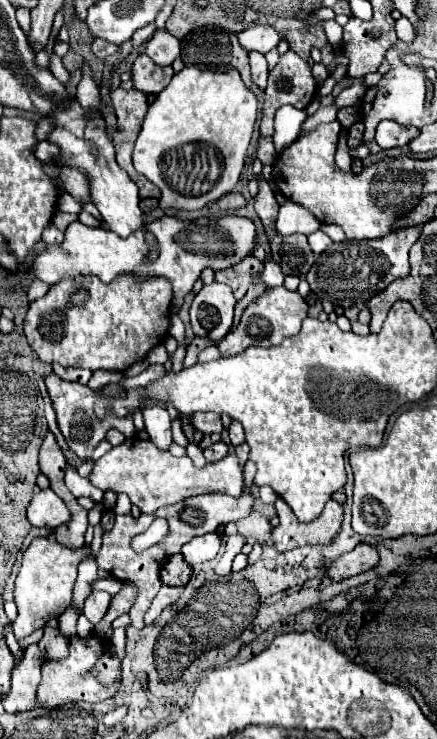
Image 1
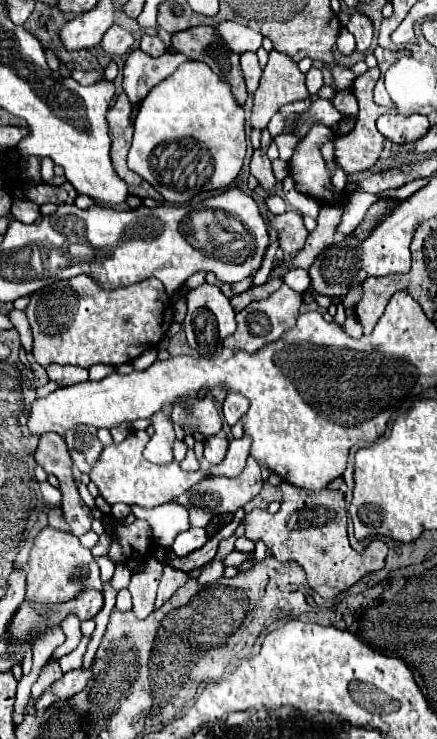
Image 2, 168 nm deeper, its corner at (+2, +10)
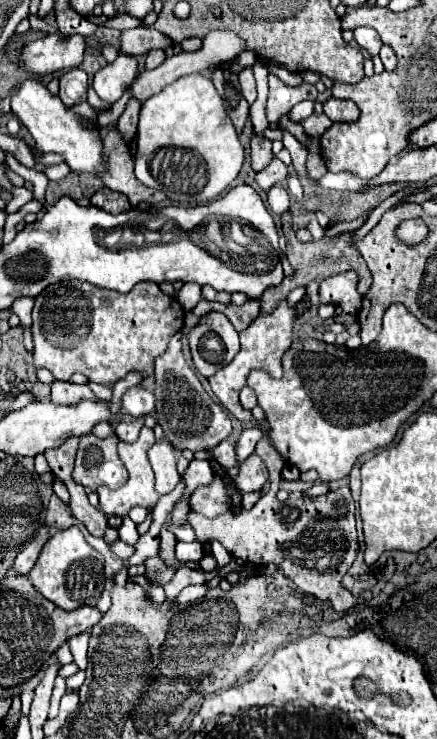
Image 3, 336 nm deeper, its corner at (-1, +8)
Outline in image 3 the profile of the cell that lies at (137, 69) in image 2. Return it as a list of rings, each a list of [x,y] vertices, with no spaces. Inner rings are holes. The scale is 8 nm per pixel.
[[[129,100],[125,112],[123,112],[121,118],[117,120],[117,132],[123,136],[123,140],[125,140],[127,144],[131,144],[131,140],[135,138],[139,110],[141,110],[141,104],[139,104],[137,100]]]

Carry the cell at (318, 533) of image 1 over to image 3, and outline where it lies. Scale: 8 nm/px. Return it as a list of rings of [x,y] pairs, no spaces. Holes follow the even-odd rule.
[[[349,486],[337,488],[327,496],[291,496],[285,502],[279,502],[275,492],[269,490],[251,510],[245,510],[243,506],[239,512],[227,508],[227,512],[219,514],[217,518],[207,518],[191,510],[189,524],[193,526],[199,542],[215,538],[227,548],[231,556],[241,558],[249,566],[263,566],[273,562],[303,592],[319,600],[331,600],[337,612],[347,612],[355,604],[365,602],[353,598],[351,592],[343,590],[341,586],[341,578],[355,562],[359,550],[355,530],[355,502],[351,498]]]

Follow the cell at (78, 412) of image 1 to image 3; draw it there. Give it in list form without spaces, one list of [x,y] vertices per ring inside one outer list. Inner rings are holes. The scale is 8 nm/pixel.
[[[93,434],[83,436],[75,458],[73,480],[91,492],[97,492],[99,486],[123,486],[127,482],[127,470],[117,454],[117,442],[119,438],[115,434],[105,440]]]

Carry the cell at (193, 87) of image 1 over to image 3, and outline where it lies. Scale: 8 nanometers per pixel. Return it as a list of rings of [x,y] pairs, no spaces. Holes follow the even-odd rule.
[[[187,74],[165,86],[159,94],[141,104],[139,130],[135,144],[135,176],[149,188],[161,190],[169,200],[195,206],[215,200],[239,174],[243,166],[243,146],[227,116],[227,108],[217,94],[211,78],[203,74]]]

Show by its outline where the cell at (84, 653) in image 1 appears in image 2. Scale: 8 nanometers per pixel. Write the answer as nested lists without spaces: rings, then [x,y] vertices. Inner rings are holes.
[[[48,660],[48,664],[42,668],[38,680],[36,680],[34,686],[32,686],[32,696],[38,698],[50,684],[54,684],[54,682],[60,680],[60,678],[62,678],[62,670],[60,670],[58,660]]]

